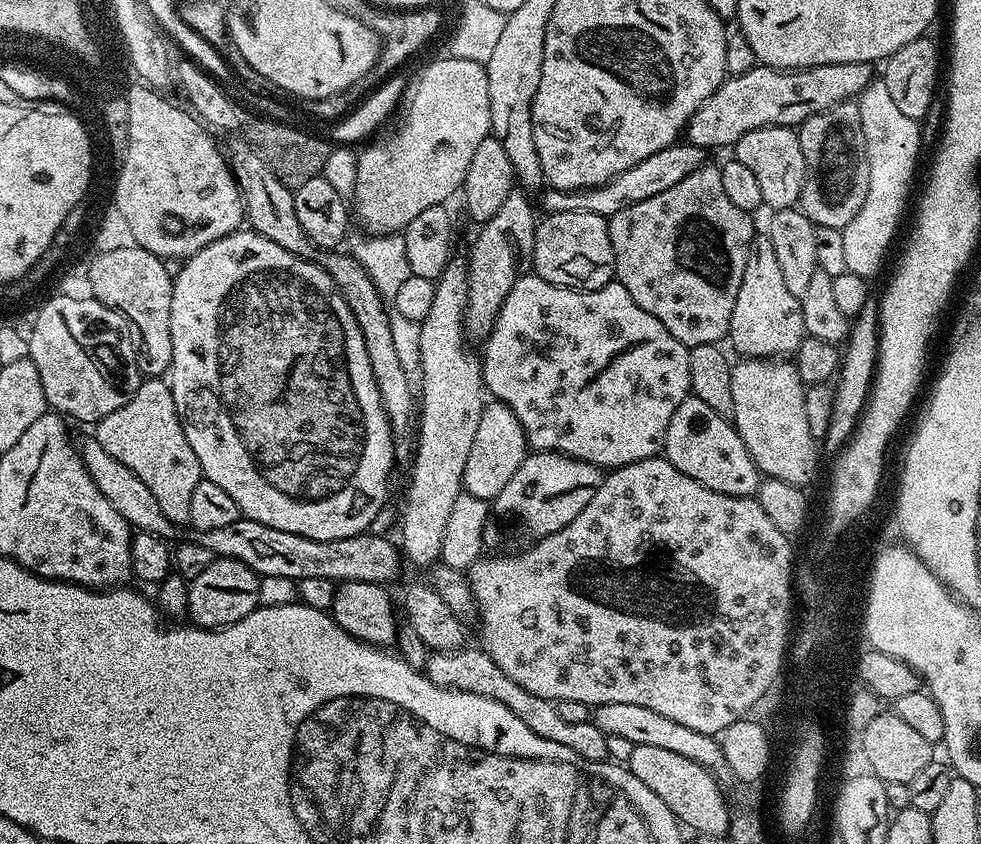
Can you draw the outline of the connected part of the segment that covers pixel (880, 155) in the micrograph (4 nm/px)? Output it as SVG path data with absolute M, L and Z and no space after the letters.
M873 78L866 90L860 93L858 103L868 159L868 189L862 210L858 210L858 214L854 214L839 233L840 256L847 271L872 278L884 264L884 255L896 236L896 227L908 204L908 191L912 188L912 175L920 156L921 125L914 118L906 118L906 114L894 106L894 98L883 78Z

